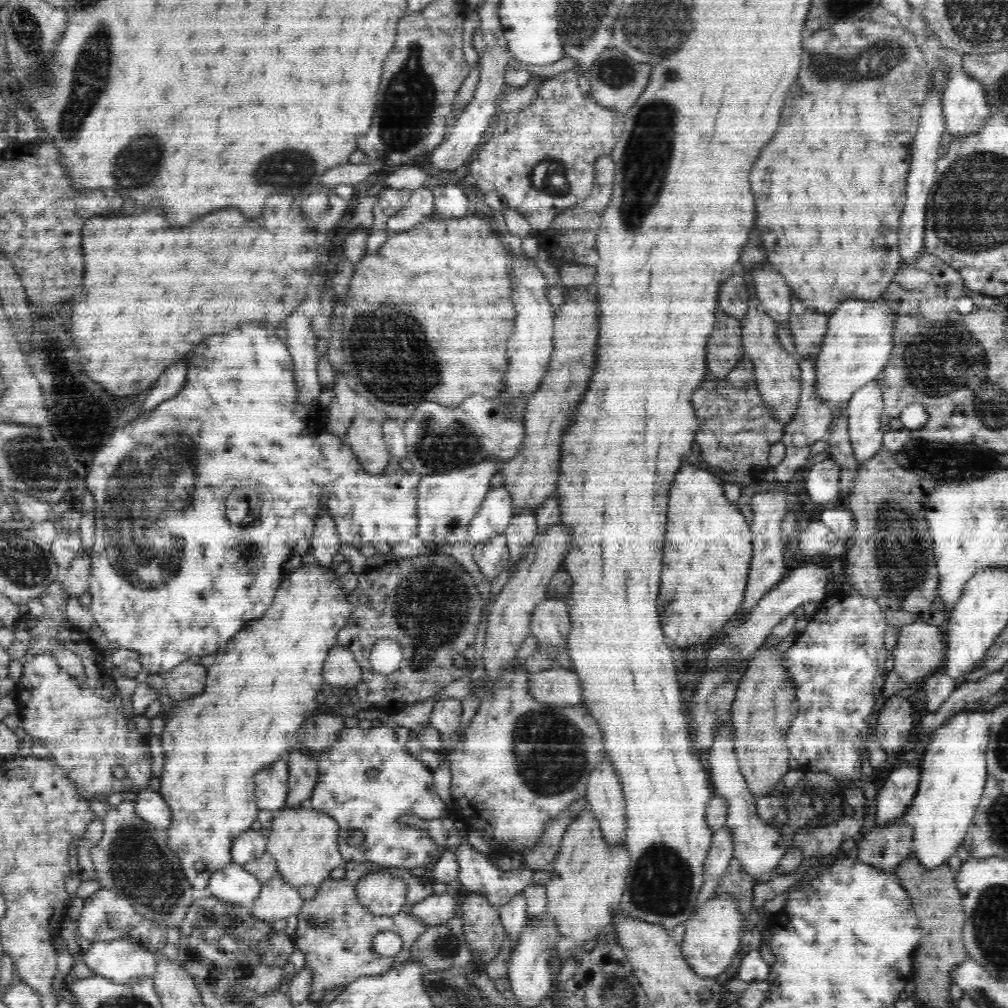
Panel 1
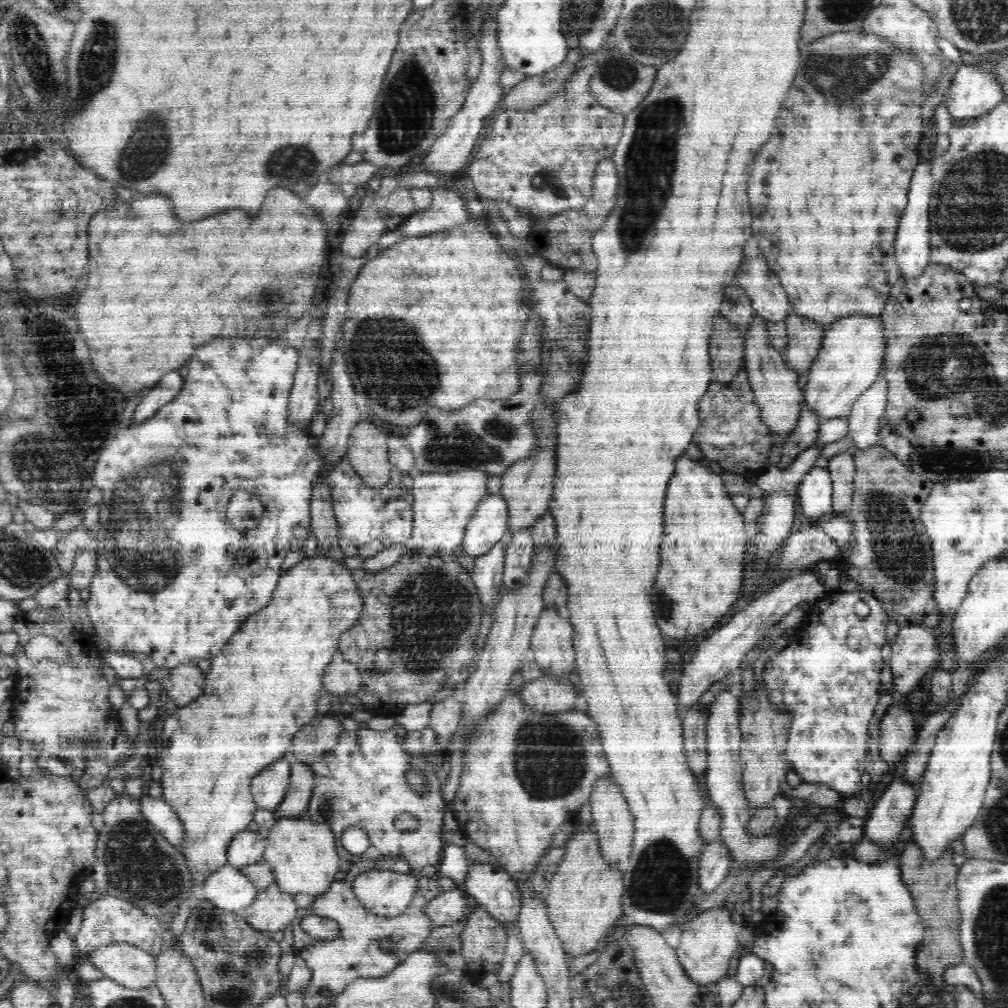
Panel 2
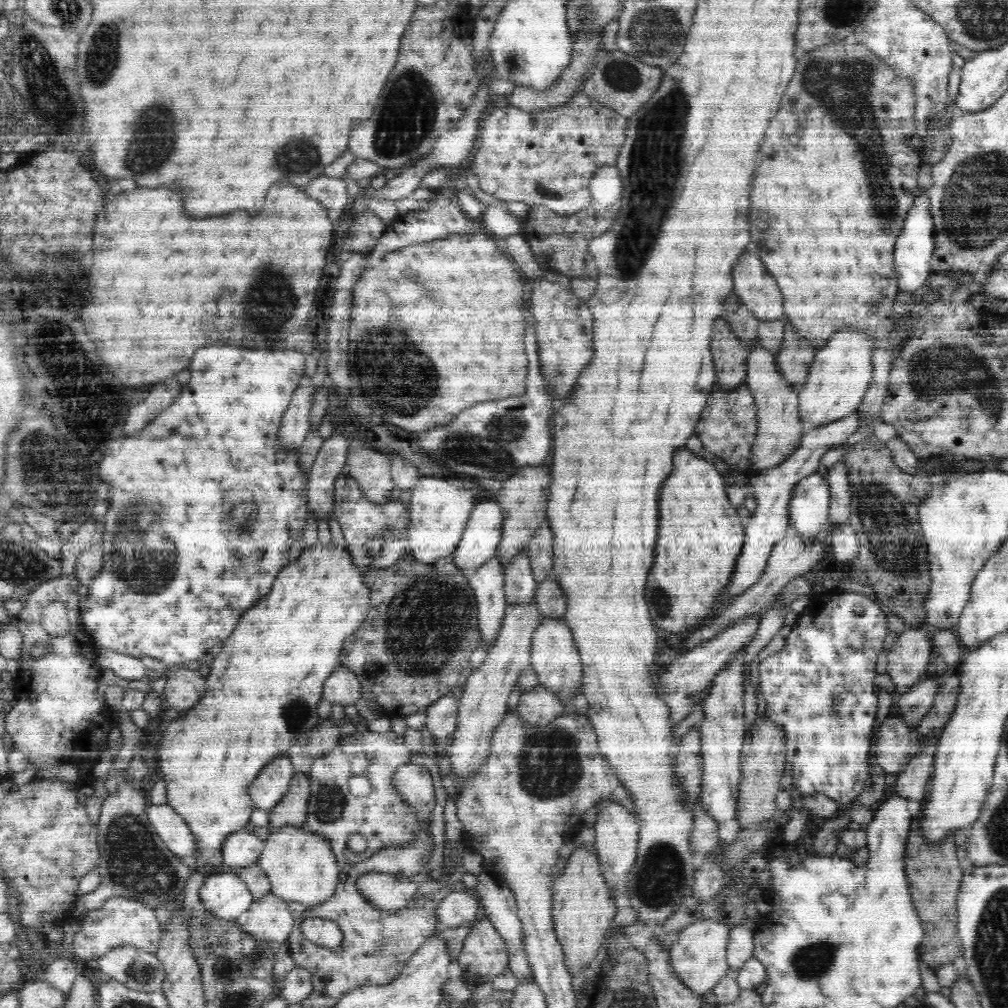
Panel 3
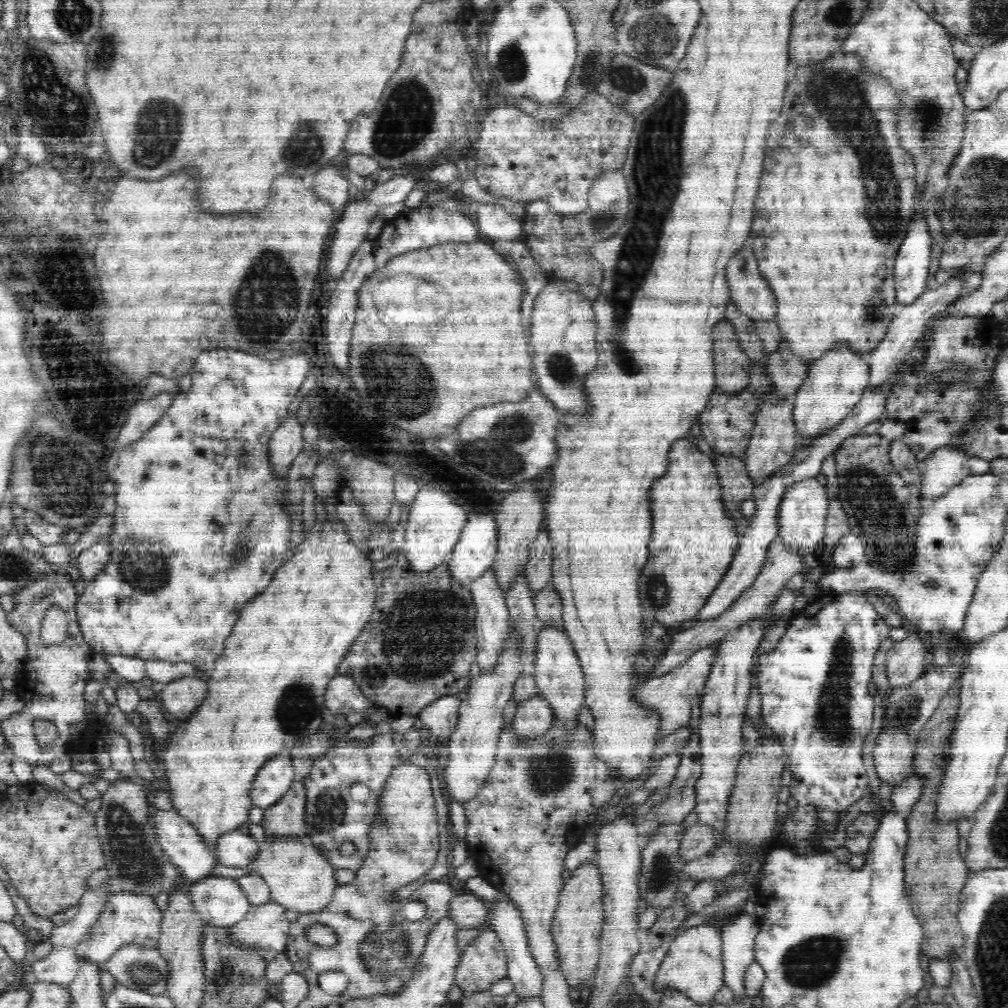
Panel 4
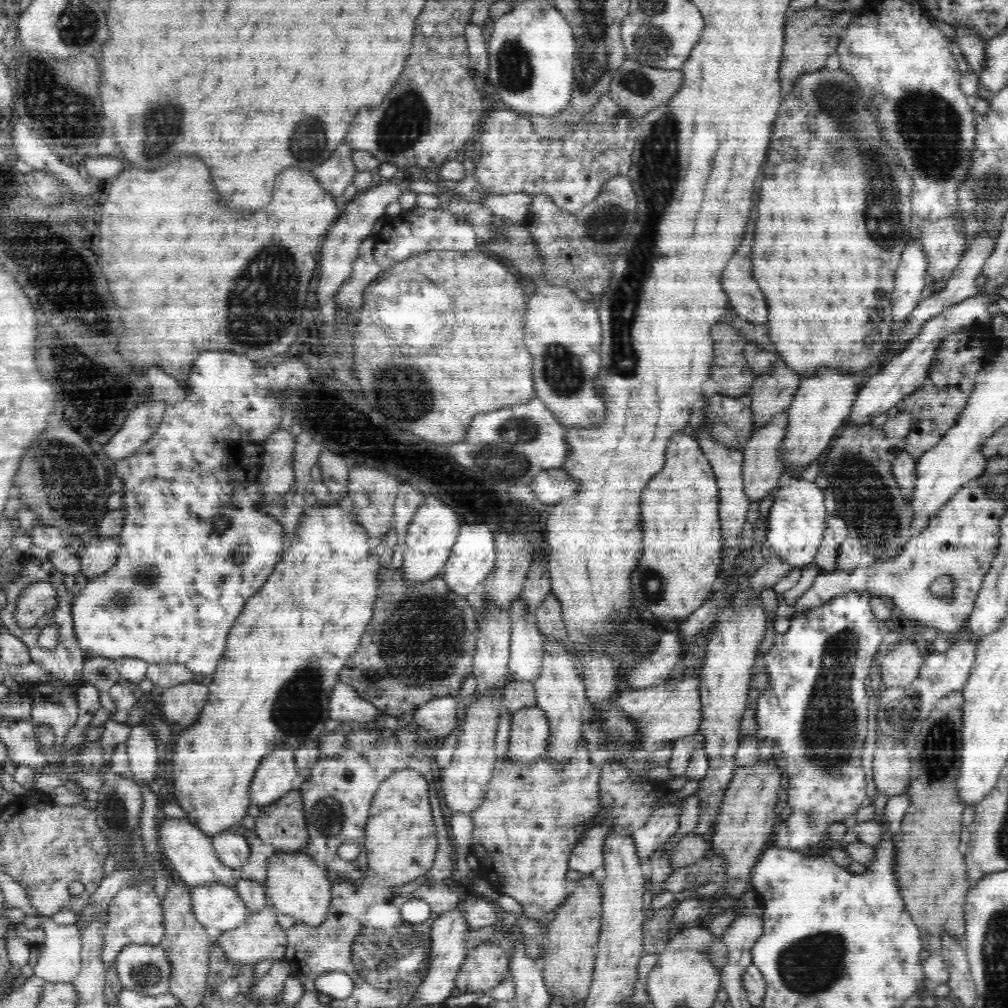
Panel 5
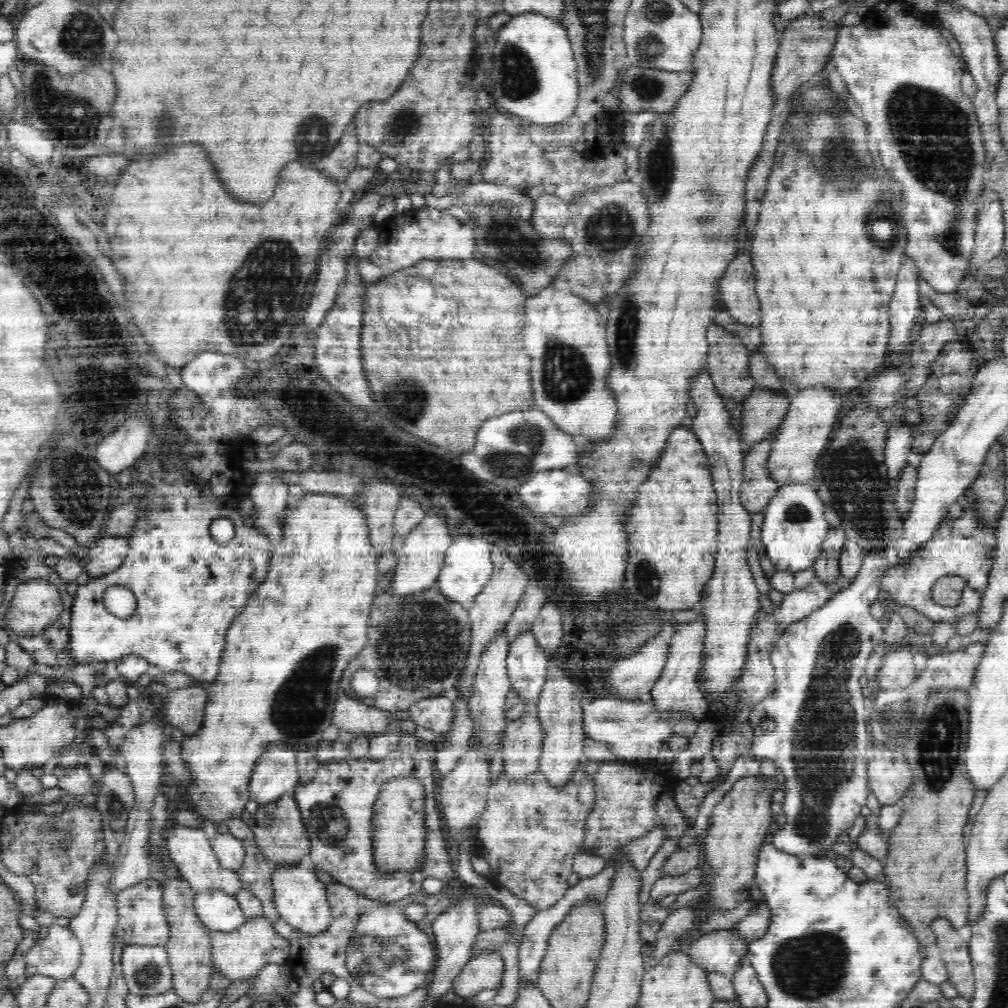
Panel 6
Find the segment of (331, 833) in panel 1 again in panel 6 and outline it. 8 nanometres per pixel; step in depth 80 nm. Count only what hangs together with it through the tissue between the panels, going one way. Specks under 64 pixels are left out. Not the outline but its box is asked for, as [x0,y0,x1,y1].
[272,865,331,934]

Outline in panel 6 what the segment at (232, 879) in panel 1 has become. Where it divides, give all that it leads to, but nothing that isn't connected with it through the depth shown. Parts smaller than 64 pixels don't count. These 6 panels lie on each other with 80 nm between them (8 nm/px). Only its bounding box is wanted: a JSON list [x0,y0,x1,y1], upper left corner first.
[194,891,247,932]

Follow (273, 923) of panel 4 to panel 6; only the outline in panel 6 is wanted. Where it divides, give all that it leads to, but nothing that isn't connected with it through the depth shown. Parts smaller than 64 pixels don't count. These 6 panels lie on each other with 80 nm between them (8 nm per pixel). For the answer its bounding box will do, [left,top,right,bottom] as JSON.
[211,915,289,980]

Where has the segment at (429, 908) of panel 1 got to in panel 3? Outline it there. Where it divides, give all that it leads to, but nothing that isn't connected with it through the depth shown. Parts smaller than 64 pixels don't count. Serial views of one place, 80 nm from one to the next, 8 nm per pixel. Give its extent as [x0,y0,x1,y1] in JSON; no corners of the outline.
[435,892,482,930]

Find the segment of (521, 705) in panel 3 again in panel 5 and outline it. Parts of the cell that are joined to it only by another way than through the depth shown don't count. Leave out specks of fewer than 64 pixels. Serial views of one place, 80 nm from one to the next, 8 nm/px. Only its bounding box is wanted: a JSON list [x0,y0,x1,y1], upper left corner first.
[508,706,549,765]

